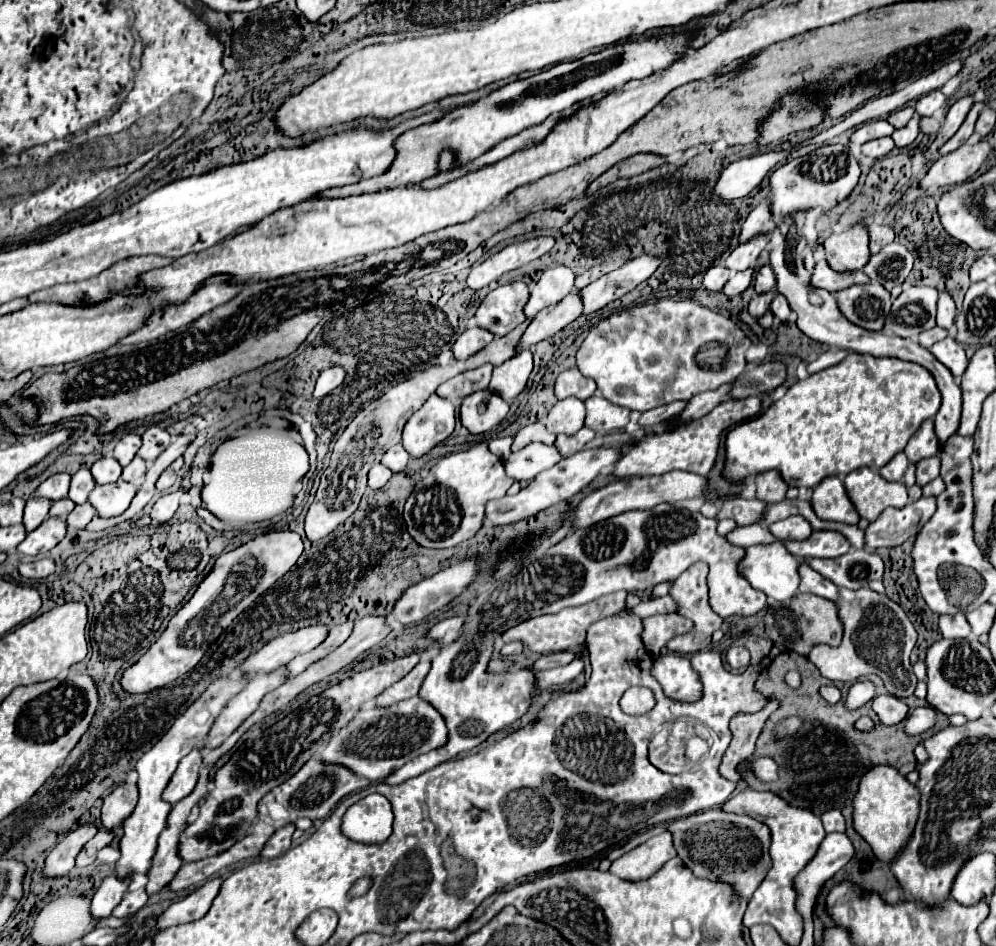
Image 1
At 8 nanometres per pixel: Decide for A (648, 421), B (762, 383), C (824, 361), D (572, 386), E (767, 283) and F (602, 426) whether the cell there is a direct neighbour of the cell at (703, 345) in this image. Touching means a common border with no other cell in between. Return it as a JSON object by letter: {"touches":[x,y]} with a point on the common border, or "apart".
{"A":{"touches":[663,405]},"B":{"touches":[734,379]},"C":"apart","D":{"touches":[587,376]},"E":"apart","F":{"touches":[612,402]}}

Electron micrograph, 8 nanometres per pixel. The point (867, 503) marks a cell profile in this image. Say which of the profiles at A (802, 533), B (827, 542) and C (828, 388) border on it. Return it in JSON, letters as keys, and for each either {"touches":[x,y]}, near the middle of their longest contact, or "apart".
{"A":"apart","B":"apart","C":{"touches":[860,467]}}

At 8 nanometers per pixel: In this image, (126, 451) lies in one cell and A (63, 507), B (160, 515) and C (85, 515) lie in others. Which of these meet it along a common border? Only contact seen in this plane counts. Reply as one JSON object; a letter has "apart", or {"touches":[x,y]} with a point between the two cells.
{"A":"apart","B":"apart","C":"apart"}

